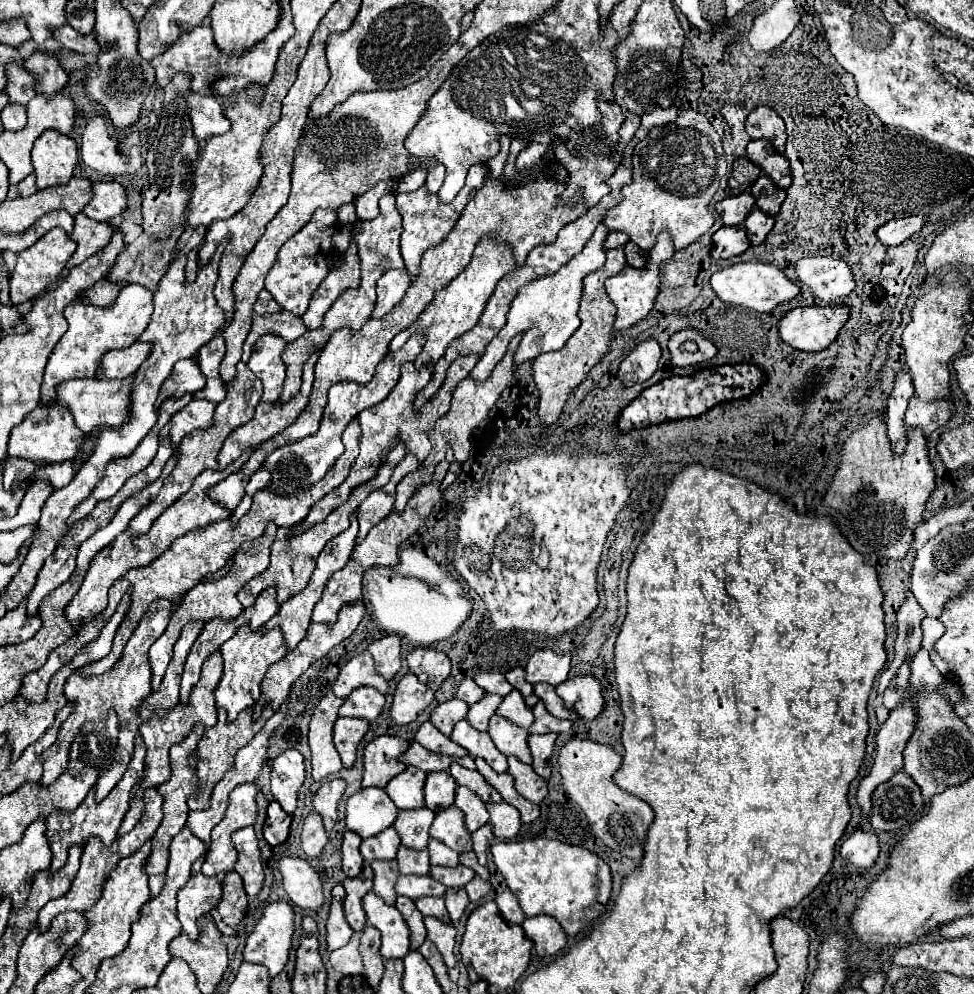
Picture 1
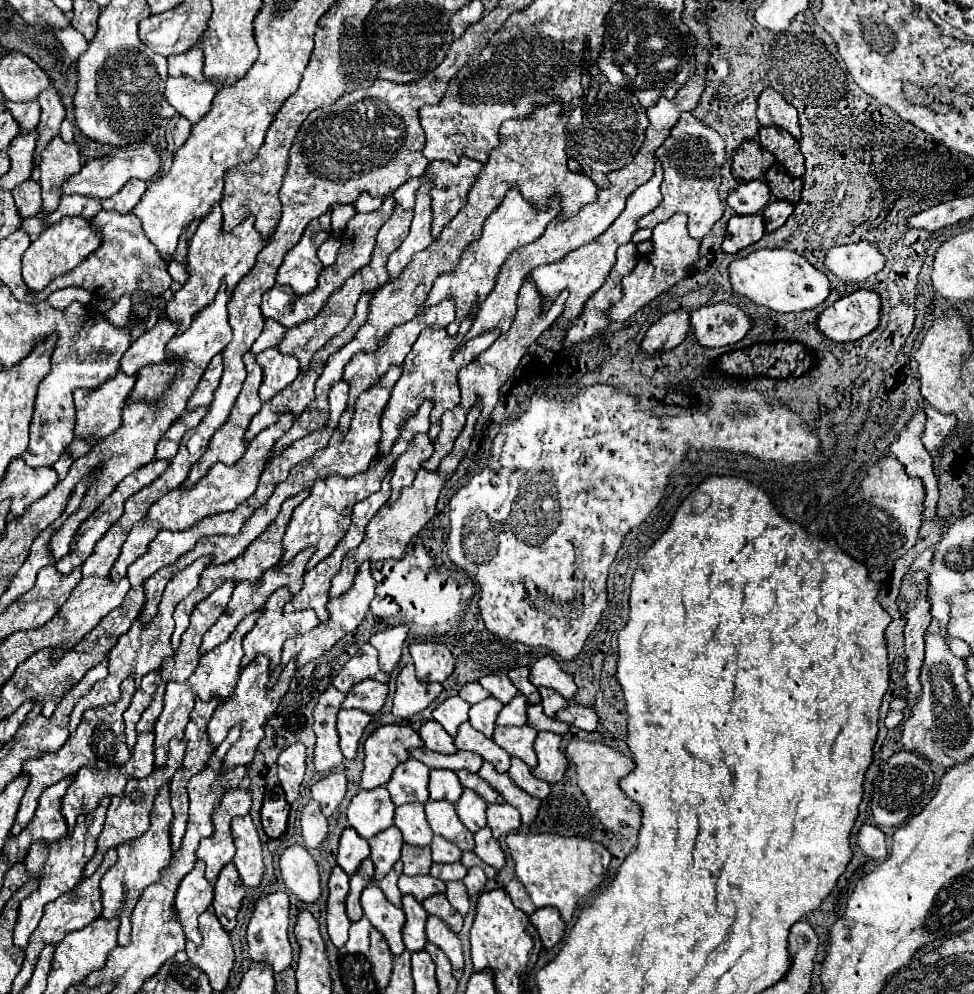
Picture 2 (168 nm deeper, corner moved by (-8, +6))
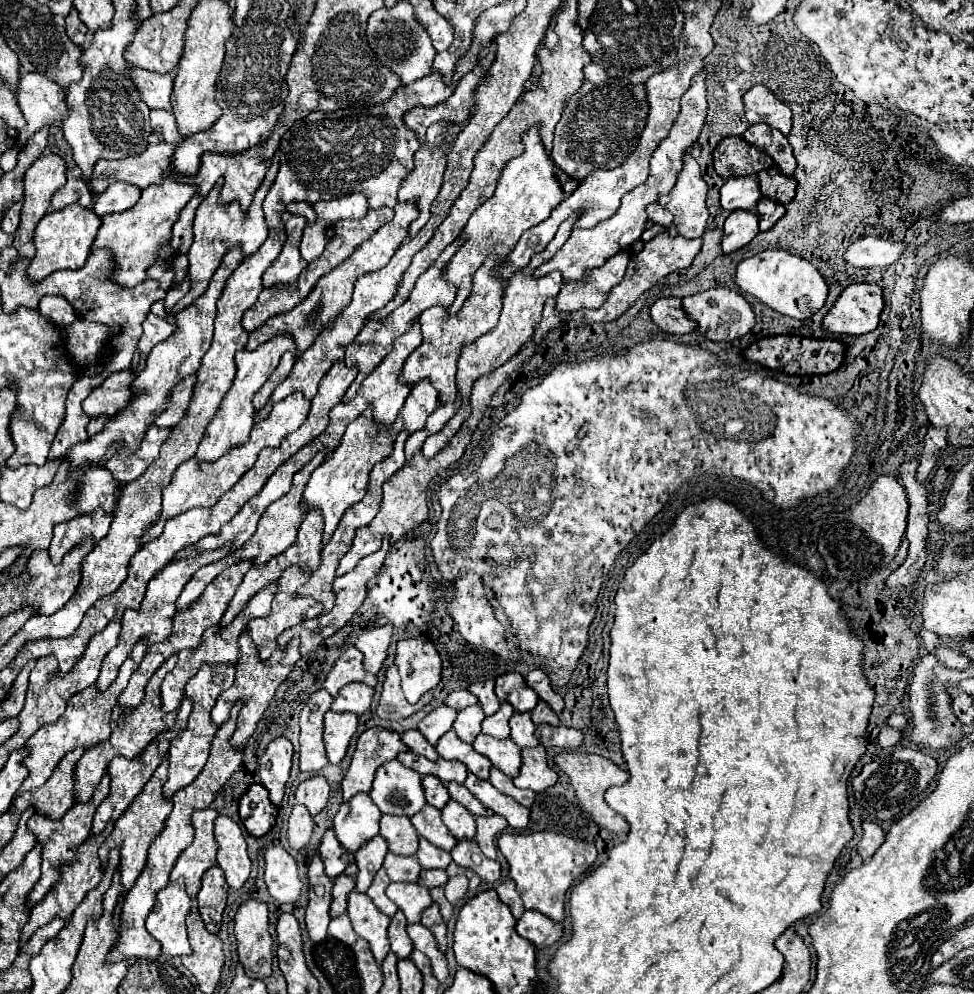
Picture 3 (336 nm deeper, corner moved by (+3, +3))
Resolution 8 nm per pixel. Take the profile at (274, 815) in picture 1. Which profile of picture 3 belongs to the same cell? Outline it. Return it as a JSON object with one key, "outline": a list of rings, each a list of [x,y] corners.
{"outline":[[[252,784],[240,798],[238,812],[248,834],[260,838],[272,830],[278,808],[270,802],[268,790],[262,784]]]}

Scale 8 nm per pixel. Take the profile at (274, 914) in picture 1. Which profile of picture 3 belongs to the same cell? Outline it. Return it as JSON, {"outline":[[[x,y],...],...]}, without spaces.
{"outline":[[[260,900],[244,902],[234,918],[238,958],[250,978],[272,974],[272,936],[268,932],[268,906]]]}

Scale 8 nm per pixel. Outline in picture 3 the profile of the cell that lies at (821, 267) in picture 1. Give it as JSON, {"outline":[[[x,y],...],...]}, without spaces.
{"outline":[[[866,236],[856,240],[844,250],[844,262],[854,268],[872,268],[872,266],[890,266],[898,260],[904,244],[882,240],[876,236]]]}

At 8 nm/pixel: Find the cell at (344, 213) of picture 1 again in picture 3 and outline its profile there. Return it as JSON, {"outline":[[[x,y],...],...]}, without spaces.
{"outline":[[[290,202],[286,208],[292,212],[292,214],[302,214],[308,222],[314,222],[318,216],[314,214],[314,208],[310,208],[312,204],[310,202]]]}

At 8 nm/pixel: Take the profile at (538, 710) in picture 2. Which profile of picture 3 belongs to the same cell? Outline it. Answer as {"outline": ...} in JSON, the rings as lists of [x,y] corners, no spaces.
{"outline":[[[514,712],[514,716],[510,718],[510,728],[512,728],[512,740],[520,746],[520,748],[528,748],[528,746],[538,746],[540,740],[536,738],[534,730],[534,722],[530,718],[530,714],[518,714]]]}

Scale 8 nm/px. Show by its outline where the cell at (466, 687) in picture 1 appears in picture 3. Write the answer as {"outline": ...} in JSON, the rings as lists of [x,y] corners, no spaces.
{"outline":[[[454,690],[446,700],[444,700],[446,706],[452,706],[454,710],[464,710],[472,704],[478,704],[478,700],[468,692],[468,690]]]}

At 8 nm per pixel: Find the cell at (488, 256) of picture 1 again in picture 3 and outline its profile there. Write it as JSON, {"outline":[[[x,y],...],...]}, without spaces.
{"outline":[[[530,128],[524,136],[522,136],[522,144],[524,144],[524,152],[516,158],[512,158],[496,184],[496,192],[490,200],[486,200],[468,220],[462,238],[464,244],[458,248],[458,252],[450,258],[450,262],[444,266],[444,280],[452,282],[458,290],[454,304],[446,310],[448,318],[454,316],[464,300],[470,296],[470,288],[472,288],[472,276],[474,272],[484,264],[484,260],[490,254],[498,254],[498,256],[506,256],[508,252],[512,252],[514,244],[520,240],[522,232],[526,232],[528,228],[540,224],[542,220],[546,220],[550,216],[550,212],[564,200],[564,192],[554,176],[554,162],[552,158],[546,154],[546,150],[542,148],[540,136],[536,128]]]}

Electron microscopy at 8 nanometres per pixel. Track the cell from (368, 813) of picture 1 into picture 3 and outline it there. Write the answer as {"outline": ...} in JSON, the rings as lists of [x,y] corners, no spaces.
{"outline":[[[358,792],[354,798],[340,804],[334,818],[336,838],[346,850],[356,852],[358,846],[378,834],[380,818],[382,812],[378,812],[378,806],[370,800],[370,796],[366,792]]]}

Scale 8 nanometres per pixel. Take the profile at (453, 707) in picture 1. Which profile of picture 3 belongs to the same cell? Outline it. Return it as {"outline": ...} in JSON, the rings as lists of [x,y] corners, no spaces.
{"outline":[[[438,706],[434,708],[420,724],[420,732],[426,736],[426,740],[430,744],[436,744],[440,740],[440,736],[444,736],[448,730],[452,730],[452,724],[454,724],[454,718],[456,718],[456,712],[454,708],[450,706]]]}

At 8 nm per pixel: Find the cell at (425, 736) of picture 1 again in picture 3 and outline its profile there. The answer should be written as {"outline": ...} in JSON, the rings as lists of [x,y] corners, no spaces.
{"outline":[[[410,730],[410,732],[404,732],[402,734],[402,742],[414,752],[414,754],[420,754],[420,756],[426,756],[428,760],[438,760],[438,752],[436,748],[424,740],[422,732],[420,730]]]}

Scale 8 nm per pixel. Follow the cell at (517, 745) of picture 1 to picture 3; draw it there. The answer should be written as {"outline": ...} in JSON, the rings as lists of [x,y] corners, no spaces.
{"outline":[[[480,734],[474,740],[474,750],[484,754],[492,762],[494,768],[500,768],[510,778],[518,776],[520,766],[522,766],[522,750],[516,748],[510,738],[498,740],[494,736]]]}

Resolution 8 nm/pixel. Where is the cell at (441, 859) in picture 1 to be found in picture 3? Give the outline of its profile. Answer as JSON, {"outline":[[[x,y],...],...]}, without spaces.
{"outline":[[[420,838],[420,848],[418,848],[416,856],[420,860],[420,866],[426,870],[428,868],[446,868],[452,862],[450,852],[430,844],[426,838]]]}

